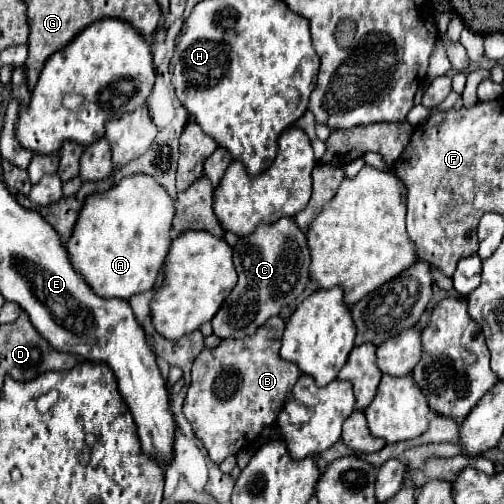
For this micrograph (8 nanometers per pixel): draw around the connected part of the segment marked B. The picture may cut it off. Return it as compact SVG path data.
M274 316L254 336L242 340L226 338L214 350L204 348L194 360L184 414L212 462L220 464L224 458L238 454L248 442L256 440L266 426L272 426L288 392L300 378L298 366L284 362L278 354L284 326L284 320Z

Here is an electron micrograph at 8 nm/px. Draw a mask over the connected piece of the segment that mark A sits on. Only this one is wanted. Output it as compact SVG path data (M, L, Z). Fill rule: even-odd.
M146 174L122 178L106 192L90 194L74 224L70 240L64 244L74 270L102 298L128 300L134 294L154 288L158 270L170 250L170 228L174 202Z

